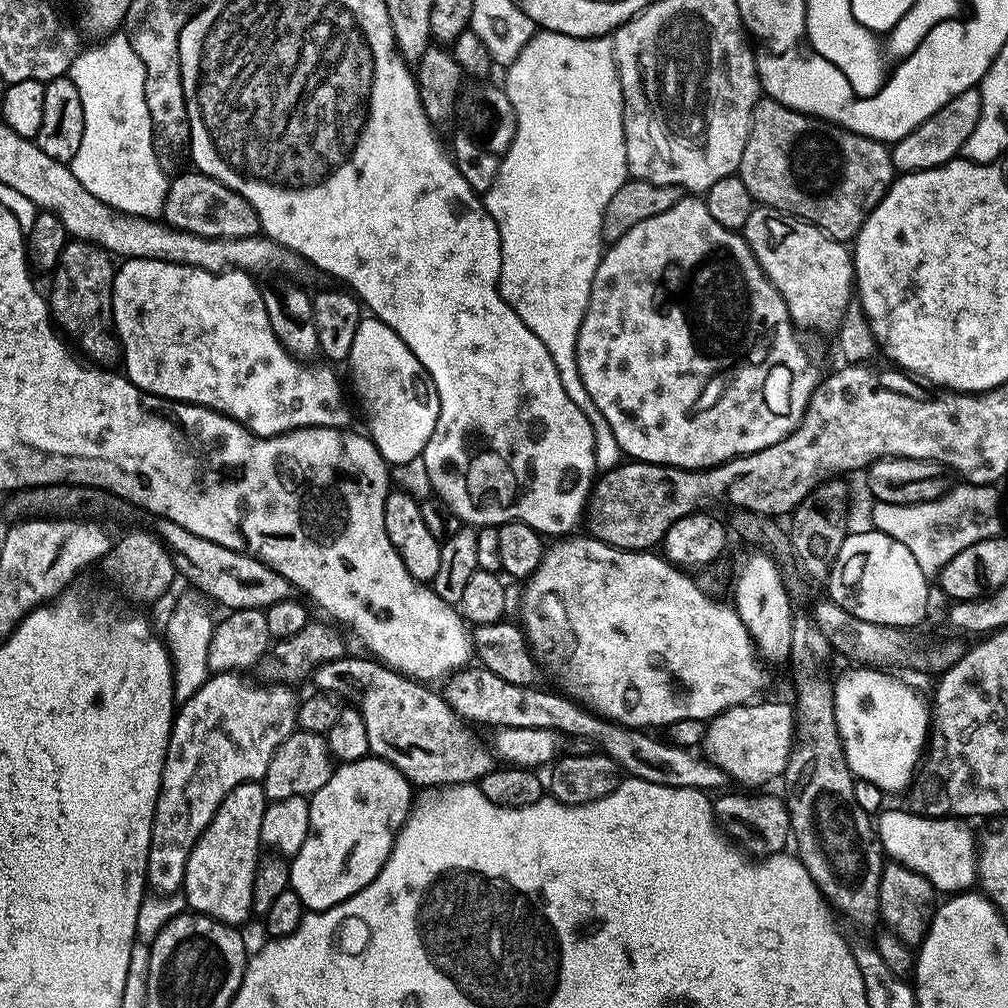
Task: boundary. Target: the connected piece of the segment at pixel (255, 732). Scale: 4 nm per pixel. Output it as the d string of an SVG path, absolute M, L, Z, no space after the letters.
M235 672L209 675L207 682L189 700L179 705L172 721L148 855L148 884L156 887L153 889L159 893L183 889L190 850L194 850L198 838L214 818L226 794L243 784L263 781L266 766L270 766L270 758L278 750L278 746L282 746L282 742L286 742L286 738L297 731L298 697L292 693L295 691L288 686L259 688L258 685L243 680L244 678Z

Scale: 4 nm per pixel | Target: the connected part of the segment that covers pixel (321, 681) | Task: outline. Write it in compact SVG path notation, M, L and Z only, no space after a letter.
M346 654L334 662L326 662L314 673L317 689L333 697L349 696L360 709L366 722L368 751L378 760L394 765L413 785L447 786L449 784L470 784L479 782L494 767L494 752L480 741L480 736L471 723L465 722L444 700L439 691L431 692L427 683L412 679L396 672L375 658Z

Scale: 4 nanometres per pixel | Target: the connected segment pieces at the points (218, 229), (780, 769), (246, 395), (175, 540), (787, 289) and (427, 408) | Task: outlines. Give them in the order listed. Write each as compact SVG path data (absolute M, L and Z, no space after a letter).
M195 170L171 179L163 217L172 227L204 237L248 237L260 232L257 212L242 195Z
M756 703L739 704L719 712L707 721L704 729L703 755L718 766L729 781L737 780L740 786L770 783L790 768L794 751L796 718L793 705Z
M129 260L116 268L116 277L112 279L112 323L122 349L123 371L128 381L138 386L141 392L148 392L154 398L162 400L180 400L184 404L200 404L204 408L215 408L231 420L236 420L244 428L249 428L255 436L280 436L296 428L348 428L348 404L344 401L344 392L340 389L340 380L328 368L308 368L307 363L291 356L278 342L266 314L266 302L262 302L260 284L249 273L229 270L227 272L207 272L185 264L171 264L165 260Z
M157 519L154 527L155 535L161 544L172 554L172 562L181 577L184 576L200 592L205 592L212 600L217 600L224 610L237 608L266 609L274 606L274 602L282 602L293 595L292 584L278 570L266 566L244 552L226 550L226 546L218 546L218 542L210 542L210 538L198 538L198 534L190 534L178 522Z
M753 207L750 218L746 218L742 235L750 246L754 258L760 264L761 270L768 276L768 281L774 285L786 302L793 325L800 330L809 328L812 332L835 333L846 314L848 304L854 299L852 252L844 249L847 247L841 241L827 236L822 229L811 224L810 221L789 216L787 212L779 212L776 208Z
M361 319L354 346L346 361L352 367L352 384L368 419L367 435L389 466L410 462L424 455L426 442L434 434L440 417L440 395L430 375L414 358L410 346L381 320Z

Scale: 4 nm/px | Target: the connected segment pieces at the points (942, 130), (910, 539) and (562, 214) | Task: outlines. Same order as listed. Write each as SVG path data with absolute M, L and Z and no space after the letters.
M979 87L958 94L942 110L938 110L926 122L922 122L906 138L895 141L891 145L892 166L897 173L921 172L942 166L946 162L957 159L964 151L966 138L974 134L974 126L978 126L978 118L982 114L982 98Z
M960 482L942 497L928 503L898 505L875 501L871 525L875 531L886 533L906 546L917 559L922 572L932 580L939 577L945 564L966 546L977 544L985 536L1001 533L1000 502L996 490L989 484Z
M537 31L536 35L526 42L522 54L514 63L507 65L508 77L502 81L504 92L510 98L516 115L516 133L514 142L508 147L507 152L499 157L496 176L492 179L492 185L483 193L482 199L486 210L494 218L500 235L500 253L502 254L502 266L500 267L500 296L511 306L526 322L526 326L550 350L550 358L554 358L554 366L562 378L562 390L570 394L570 402L586 414L590 426L594 430L594 462L597 473L603 474L614 470L622 463L622 453L618 446L618 438L614 438L614 430L610 430L610 422L602 418L602 410L594 406L590 394L586 394L586 386L582 382L582 374L578 370L576 361L576 343L578 342L578 330L582 326L582 318L588 309L590 302L590 290L594 286L594 274L600 265L602 255L602 218L606 206L610 206L610 198L618 194L624 181L629 179L628 159L626 158L626 138L624 137L624 99L622 98L622 86L620 85L620 71L616 69L616 53L612 50L612 42L608 36L571 36L570 34L558 34L557 32Z

